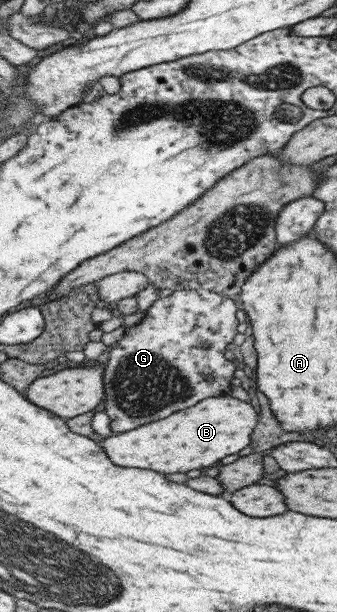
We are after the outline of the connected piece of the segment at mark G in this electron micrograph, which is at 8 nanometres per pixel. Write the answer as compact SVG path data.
M181 288L164 298L159 298L139 324L124 331L123 337L108 348L108 362L105 367L107 399L104 401L104 409L109 414L111 432L115 436L165 420L167 415L191 407L207 397L229 394L229 383L237 367L234 361L225 359L223 351L237 333L237 307L238 302L235 298L227 299L224 294L215 293L213 290Z

